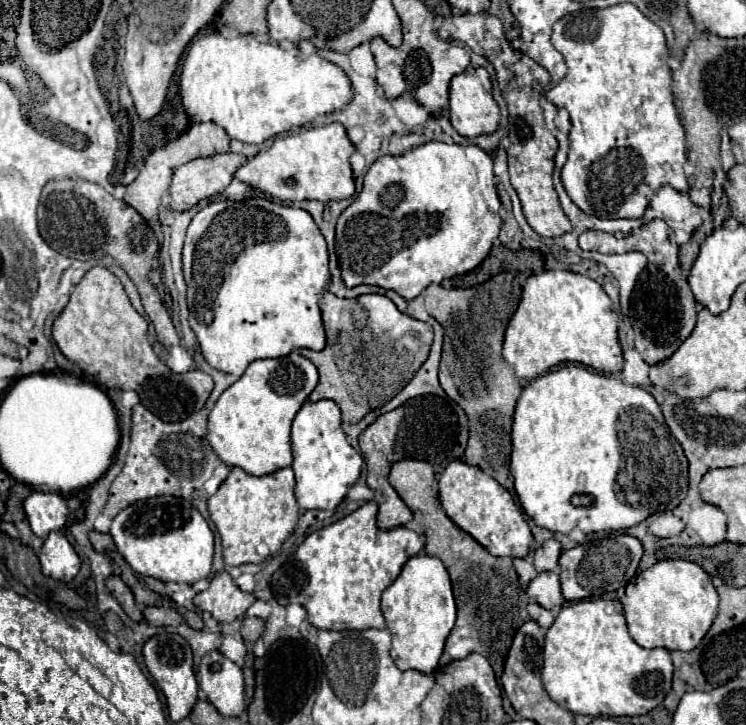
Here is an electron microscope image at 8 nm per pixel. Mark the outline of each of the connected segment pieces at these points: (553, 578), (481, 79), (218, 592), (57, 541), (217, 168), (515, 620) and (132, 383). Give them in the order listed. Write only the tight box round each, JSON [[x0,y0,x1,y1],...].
[[527,573,565,611],[449,67,499,137],[193,571,255,623],[39,531,81,581],[169,153,247,211],[389,459,529,671],[51,267,213,423]]

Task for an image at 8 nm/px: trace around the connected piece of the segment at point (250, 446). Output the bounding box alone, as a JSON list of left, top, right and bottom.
[207,351,317,475]

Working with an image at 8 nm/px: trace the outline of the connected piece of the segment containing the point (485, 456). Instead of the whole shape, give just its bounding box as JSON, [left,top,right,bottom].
[423,273,521,485]

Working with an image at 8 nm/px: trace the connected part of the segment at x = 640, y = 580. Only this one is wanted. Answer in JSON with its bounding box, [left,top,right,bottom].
[623,559,719,649]

